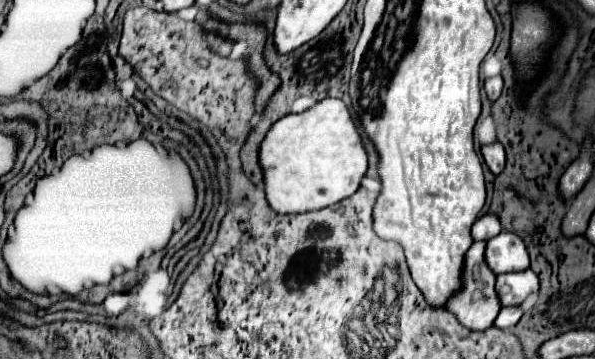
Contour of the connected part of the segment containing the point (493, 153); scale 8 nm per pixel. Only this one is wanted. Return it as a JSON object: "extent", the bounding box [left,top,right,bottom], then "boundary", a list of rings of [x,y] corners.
{"extent":[480,142,506,176],"boundary":[[[500,142],[482,144],[482,146],[480,146],[480,152],[482,152],[484,162],[486,162],[486,164],[488,164],[488,168],[492,170],[492,174],[494,174],[494,176],[498,176],[498,174],[502,172],[502,168],[504,168],[504,162],[506,162],[502,144],[500,144]]]}

